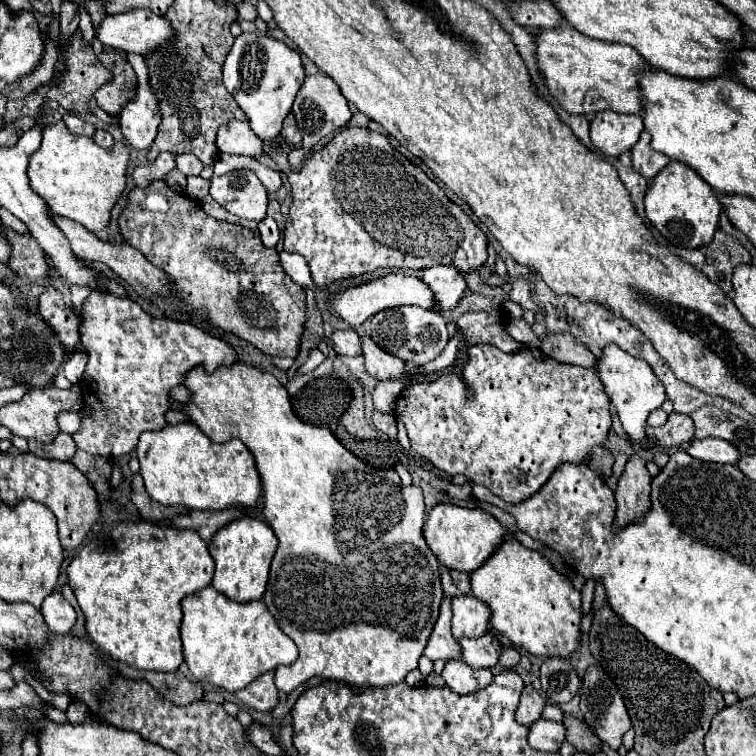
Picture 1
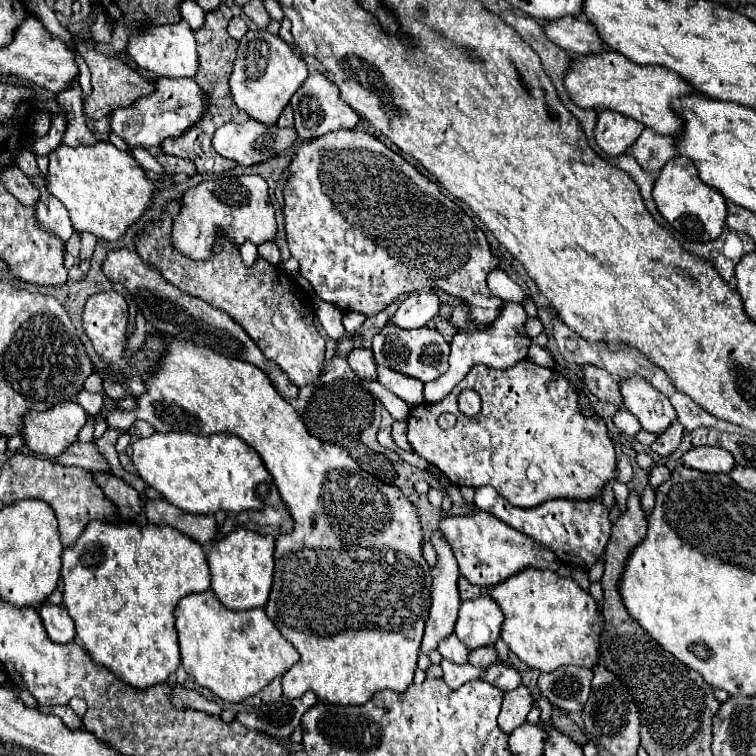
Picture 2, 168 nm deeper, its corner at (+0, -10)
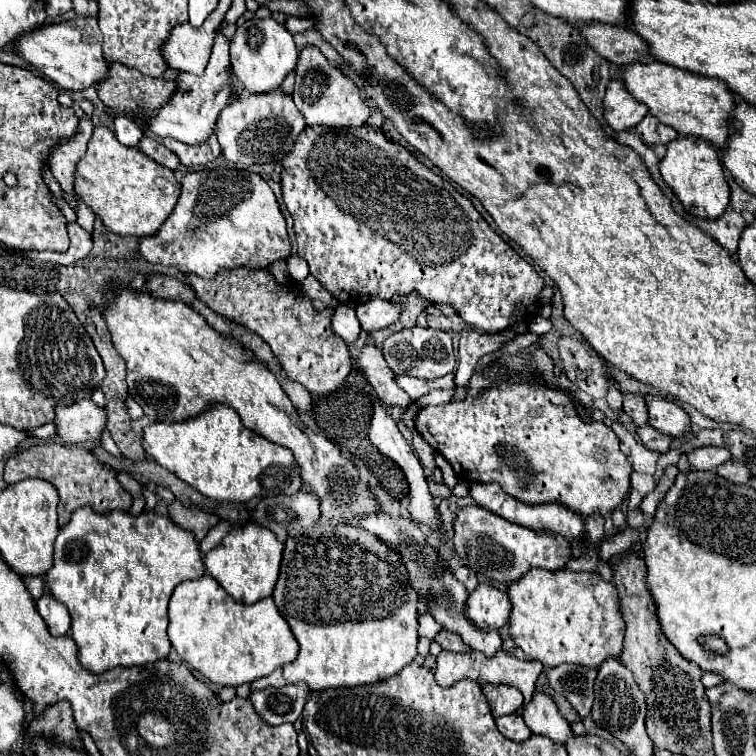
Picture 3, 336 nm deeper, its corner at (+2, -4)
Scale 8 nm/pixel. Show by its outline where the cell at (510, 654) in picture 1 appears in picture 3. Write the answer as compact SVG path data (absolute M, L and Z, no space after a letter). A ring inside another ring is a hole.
M440 630L438 632L438 638L434 638L444 650L450 650L450 652L462 652L462 650L470 650L462 638L456 634L456 632L450 632L450 630Z

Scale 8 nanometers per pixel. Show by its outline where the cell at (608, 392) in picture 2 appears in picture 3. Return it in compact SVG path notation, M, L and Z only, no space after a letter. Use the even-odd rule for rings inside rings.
M624 394L624 412L634 420L636 426L648 424L648 410L646 410L646 400L642 396L634 394Z

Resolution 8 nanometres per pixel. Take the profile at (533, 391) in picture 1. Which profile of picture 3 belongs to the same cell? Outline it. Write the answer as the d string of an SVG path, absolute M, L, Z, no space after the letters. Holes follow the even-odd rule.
M498 366L474 372L468 388L470 390L464 402L426 406L416 418L418 432L450 462L456 476L472 482L496 482L504 492L524 504L556 502L580 514L582 518L592 514L606 516L608 512L620 508L620 504L626 500L632 468L618 448L620 442L616 434L604 422L584 422L566 392L544 388L540 380L510 382L504 378ZM596 446L604 446L608 458L598 458Z

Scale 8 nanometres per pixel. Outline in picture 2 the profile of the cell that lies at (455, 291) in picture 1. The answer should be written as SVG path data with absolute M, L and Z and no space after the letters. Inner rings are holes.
M414 292L400 304L392 322L400 328L420 328L438 316L438 308L440 300L434 292Z

